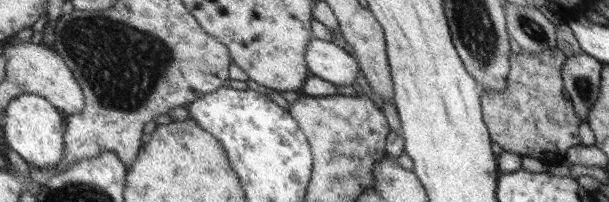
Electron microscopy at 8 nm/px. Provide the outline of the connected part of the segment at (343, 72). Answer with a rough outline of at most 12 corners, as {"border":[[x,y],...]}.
{"border":[[315,39],[306,60],[313,76],[353,85],[360,66],[350,50]]}

